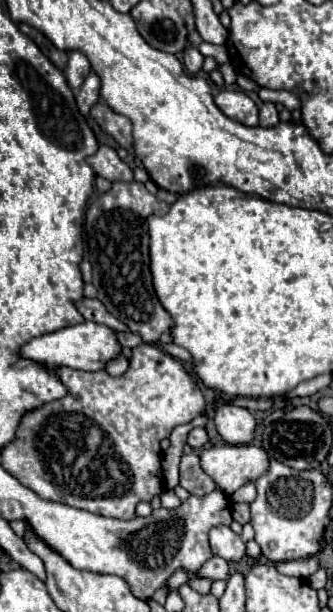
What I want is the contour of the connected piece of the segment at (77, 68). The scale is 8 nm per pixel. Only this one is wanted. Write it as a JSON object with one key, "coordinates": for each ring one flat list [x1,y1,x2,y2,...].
{"coordinates":[[71,52,69,54,69,62,67,62,67,68,65,68,65,76,67,76,67,84,75,90,83,84,83,80,89,76,91,72,91,66,89,66,89,60,85,58,85,54,81,52]]}

